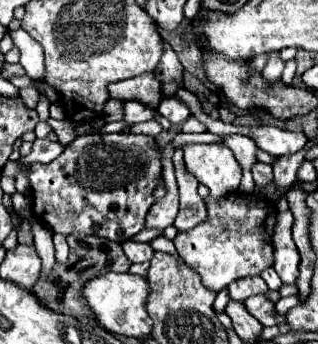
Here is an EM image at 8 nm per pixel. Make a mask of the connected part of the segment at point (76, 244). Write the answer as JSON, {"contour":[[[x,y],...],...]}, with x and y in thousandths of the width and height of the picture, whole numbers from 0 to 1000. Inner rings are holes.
{"contour":[[[220,683],[214,712],[220,712],[214,759],[201,770],[170,770],[170,782],[157,788],[157,805],[145,817],[119,811],[119,823],[107,828],[107,858],[138,887],[164,887],[164,904],[182,904],[201,916],[233,916],[233,922],[296,927],[296,916],[283,916],[283,904],[270,904],[270,881],[258,881],[258,863],[252,863],[258,823],[270,823],[270,811],[289,811],[289,805],[340,794],[340,788],[390,794],[390,788],[403,788],[409,759],[396,753],[384,712],[340,701],[340,695],[308,695],[308,689],[283,689],[283,683]]]}

